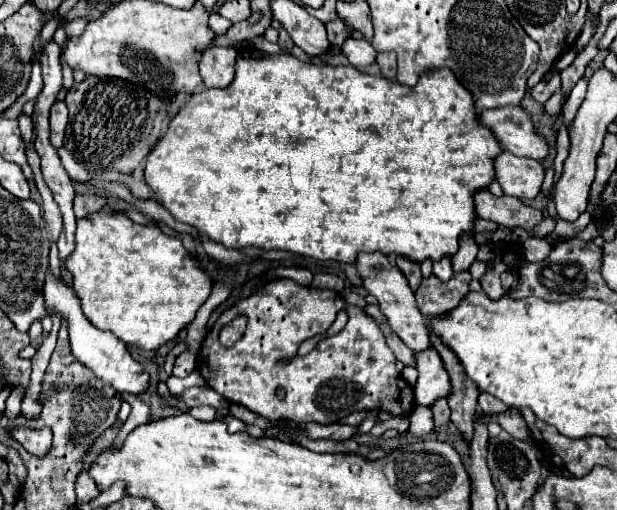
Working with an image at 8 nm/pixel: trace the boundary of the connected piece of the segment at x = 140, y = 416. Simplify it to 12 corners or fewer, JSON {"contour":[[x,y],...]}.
{"contour":[[122,393],[130,403],[126,423],[114,439],[114,447],[122,447],[132,429],[152,421],[150,409],[140,397]]}

